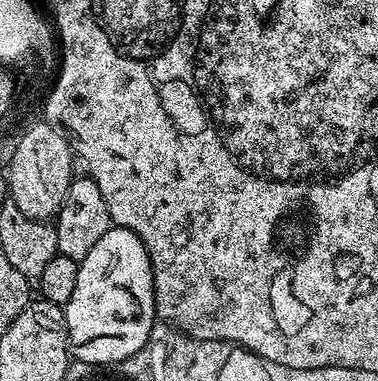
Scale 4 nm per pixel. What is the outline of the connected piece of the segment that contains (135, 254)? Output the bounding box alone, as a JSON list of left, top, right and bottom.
[62,228,158,364]

